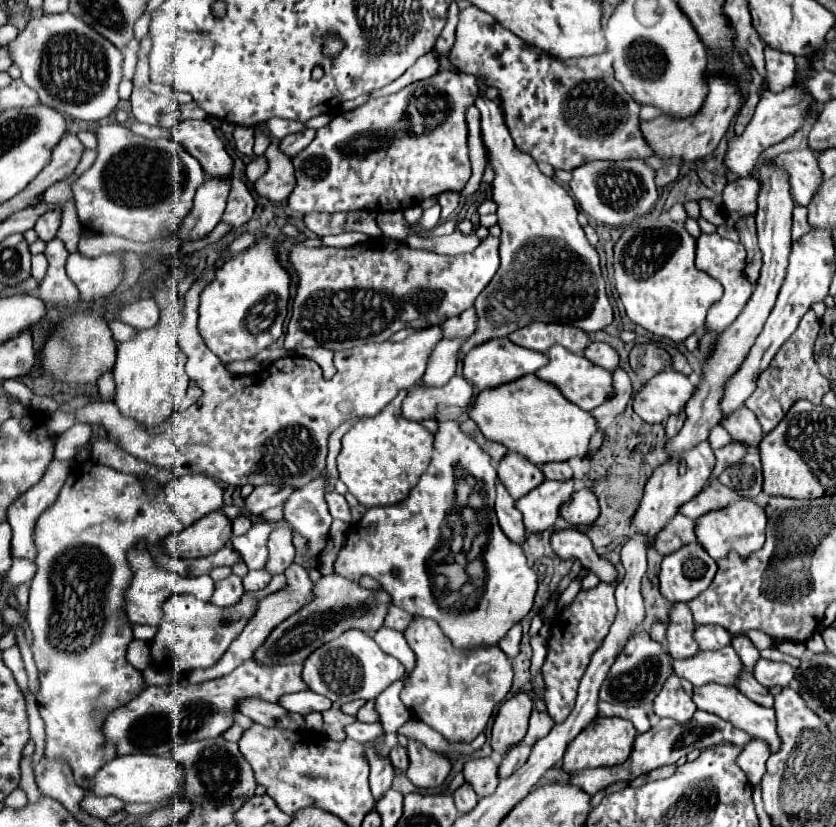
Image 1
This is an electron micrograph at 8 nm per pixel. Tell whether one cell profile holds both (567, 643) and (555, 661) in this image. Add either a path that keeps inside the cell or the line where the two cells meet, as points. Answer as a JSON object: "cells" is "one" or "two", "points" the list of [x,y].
{"cells":"one","points":[[558,661]]}

